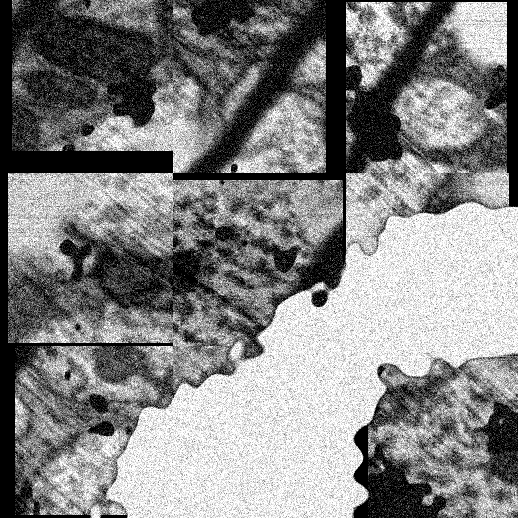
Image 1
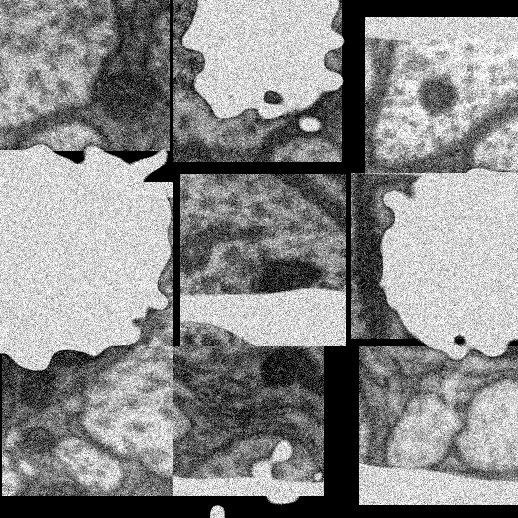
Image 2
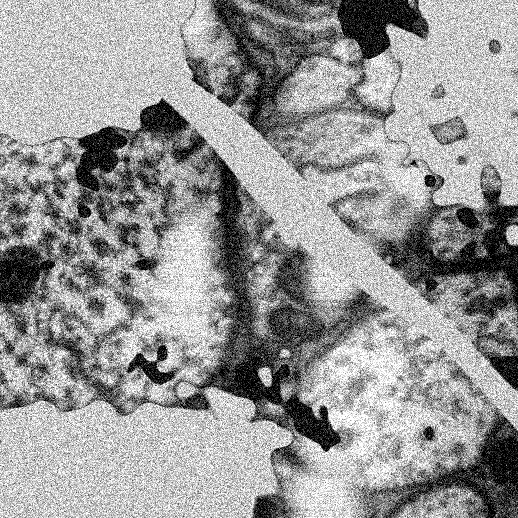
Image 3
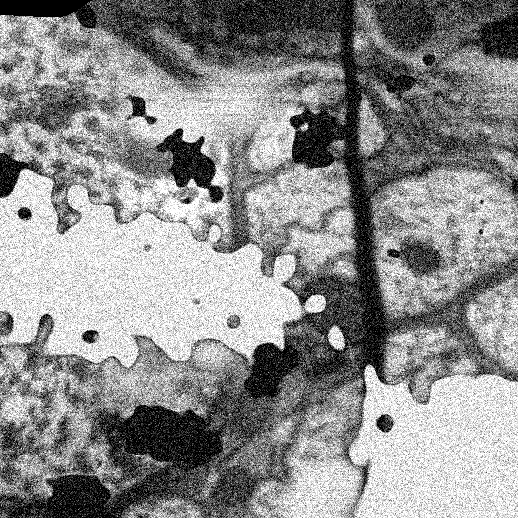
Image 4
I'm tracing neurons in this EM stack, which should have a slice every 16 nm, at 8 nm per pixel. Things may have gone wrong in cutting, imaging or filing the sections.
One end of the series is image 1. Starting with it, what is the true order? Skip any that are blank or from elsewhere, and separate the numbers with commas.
1, 3, 4, 2

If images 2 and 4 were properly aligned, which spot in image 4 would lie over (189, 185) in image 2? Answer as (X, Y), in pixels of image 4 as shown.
(41, 57)

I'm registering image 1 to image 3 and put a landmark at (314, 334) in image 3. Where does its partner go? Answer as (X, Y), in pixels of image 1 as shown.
(83, 102)

